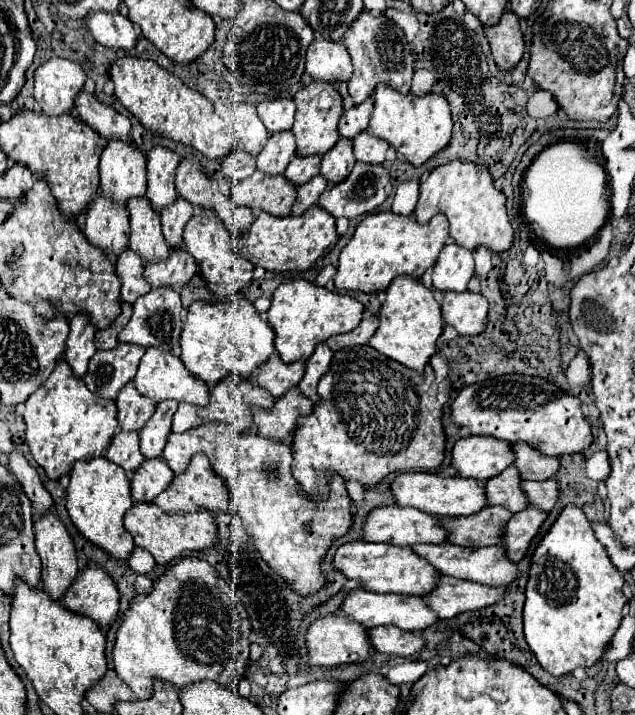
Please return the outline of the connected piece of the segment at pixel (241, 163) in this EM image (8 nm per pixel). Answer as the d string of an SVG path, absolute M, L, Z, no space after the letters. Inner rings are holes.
M232 149L228 153L228 157L222 163L224 167L224 175L226 179L234 185L238 185L240 181L244 181L246 177L250 177L256 169L256 159L248 157L248 153L240 153L240 149Z

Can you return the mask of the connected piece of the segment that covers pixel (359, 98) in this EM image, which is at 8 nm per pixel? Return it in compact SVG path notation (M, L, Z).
M364 11L352 23L352 29L348 29L342 43L346 45L346 49L352 57L352 65L354 65L352 81L348 81L348 91L352 95L354 105L360 105L362 101L366 101L374 93L378 83L386 83L388 87L396 89L398 93L408 95L412 73L414 73L412 45L408 43L402 29L396 27L386 15L372 17L372 15L368 15L368 11Z

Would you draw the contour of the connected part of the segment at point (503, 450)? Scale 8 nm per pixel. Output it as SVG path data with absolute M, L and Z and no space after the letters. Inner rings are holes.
M474 435L464 437L456 441L452 451L452 465L456 467L458 475L482 475L482 477L474 477L478 481L488 481L490 477L498 475L506 467L514 465L514 461L516 461L516 455L514 455L512 443L502 439L492 439L492 437L474 437Z

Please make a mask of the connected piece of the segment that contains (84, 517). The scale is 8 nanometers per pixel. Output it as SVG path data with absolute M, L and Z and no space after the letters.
M102 457L74 463L74 469L70 473L70 485L66 491L68 515L86 541L118 561L128 561L134 549L132 535L128 535L128 531L124 529L124 515L130 507L130 481L124 469L116 469L116 465L104 461Z

